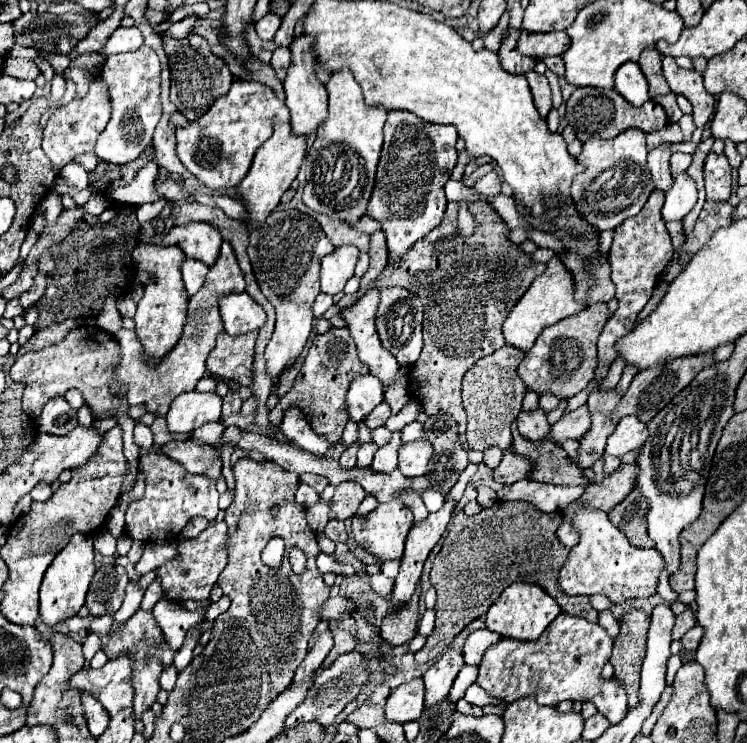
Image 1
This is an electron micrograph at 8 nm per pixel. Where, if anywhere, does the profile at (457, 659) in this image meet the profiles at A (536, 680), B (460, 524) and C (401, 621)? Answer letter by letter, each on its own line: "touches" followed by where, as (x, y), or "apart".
A: apart
B: touches (439, 656)
C: apart

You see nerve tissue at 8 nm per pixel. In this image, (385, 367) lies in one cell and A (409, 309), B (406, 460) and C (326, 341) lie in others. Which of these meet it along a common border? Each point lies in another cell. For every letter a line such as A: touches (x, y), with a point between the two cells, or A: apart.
A: touches (378, 334)
B: apart
C: touches (356, 349)

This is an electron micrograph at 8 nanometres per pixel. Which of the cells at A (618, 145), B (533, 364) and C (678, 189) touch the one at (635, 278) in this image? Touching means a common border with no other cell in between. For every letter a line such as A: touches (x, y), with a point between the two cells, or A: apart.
A: touches (636, 213)
B: touches (596, 346)
C: touches (662, 207)

